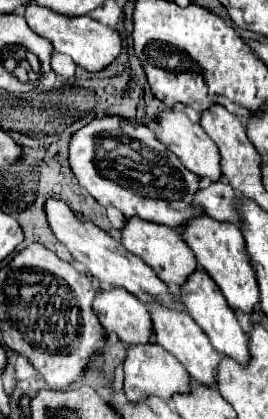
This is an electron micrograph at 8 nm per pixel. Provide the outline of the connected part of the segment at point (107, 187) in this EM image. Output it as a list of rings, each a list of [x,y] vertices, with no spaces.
[[[120,115],[94,117],[72,135],[68,161],[78,183],[100,205],[112,205],[126,217],[138,215],[168,227],[182,227],[188,219],[204,213],[192,205],[192,193],[196,193],[200,177],[188,171],[176,155],[168,153],[148,125]]]

